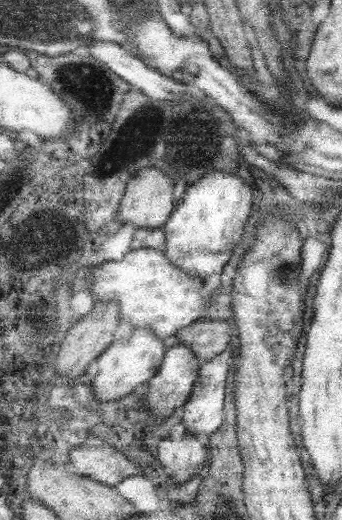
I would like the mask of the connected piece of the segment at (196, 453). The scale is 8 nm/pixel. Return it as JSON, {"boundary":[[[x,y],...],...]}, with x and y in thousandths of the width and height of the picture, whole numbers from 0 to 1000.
{"boundary":[[[550,835],[529,846],[465,842],[459,881],[494,919],[494,933],[535,931],[582,910],[605,885],[605,856],[570,835]]]}

